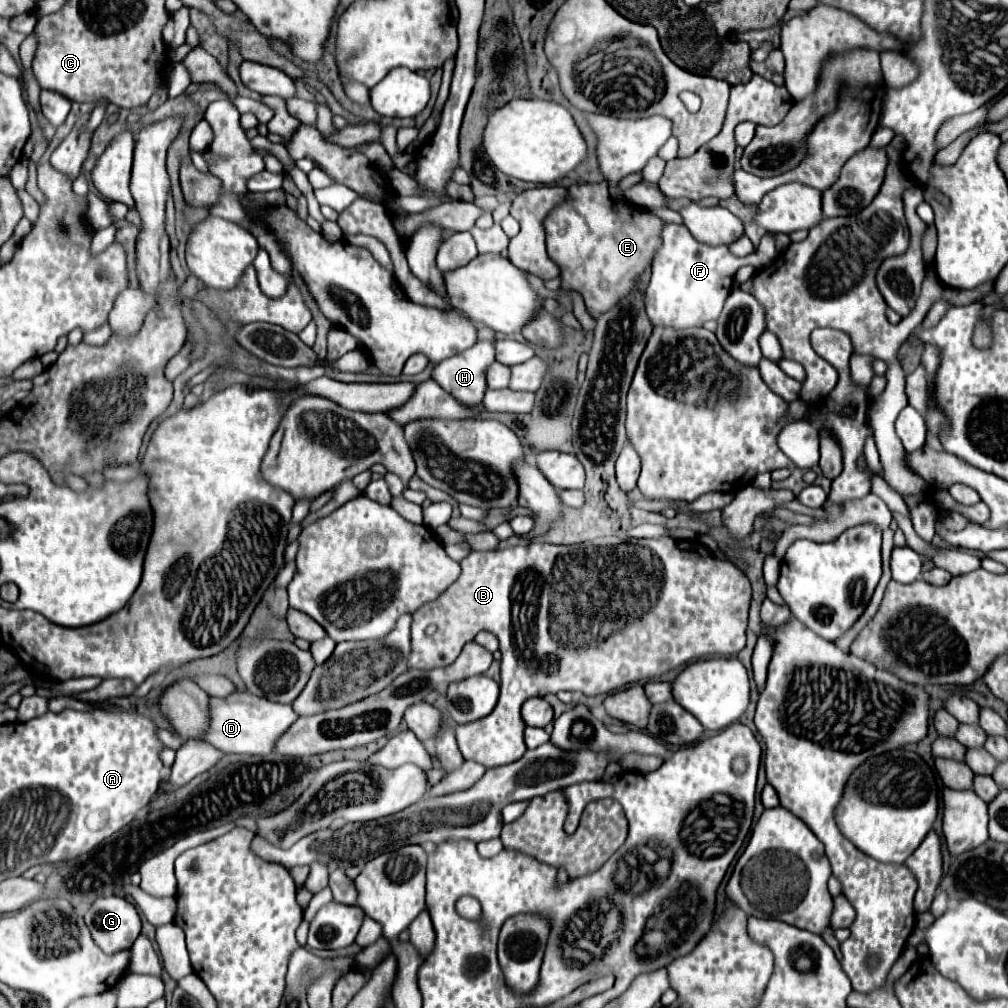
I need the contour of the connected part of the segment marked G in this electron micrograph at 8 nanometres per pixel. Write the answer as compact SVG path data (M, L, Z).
M121 896L97 898L85 914L85 924L105 954L129 950L141 932L135 906Z

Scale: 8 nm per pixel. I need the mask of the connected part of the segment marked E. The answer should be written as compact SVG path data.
M607 182L569 186L569 200L565 200L561 208L553 208L553 212L545 216L547 252L549 258L561 268L561 288L581 294L591 316L609 312L611 304L617 304L617 300L621 300L621 296L625 296L625 292L629 292L629 288L633 288L641 274L651 266L653 256L661 246L663 226L665 222L651 210L639 208L631 202L625 204L625 208L613 208L613 204L609 204Z

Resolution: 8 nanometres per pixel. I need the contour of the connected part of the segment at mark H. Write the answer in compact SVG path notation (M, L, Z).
M477 342L473 348L443 360L433 370L433 380L461 404L481 404L487 390L485 368L495 362L493 342Z

